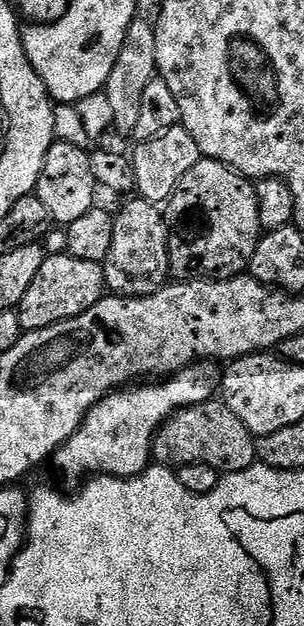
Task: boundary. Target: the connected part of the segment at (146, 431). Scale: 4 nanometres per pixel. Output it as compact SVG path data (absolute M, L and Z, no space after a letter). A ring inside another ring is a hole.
M199 361L161 381L146 381L143 382L146 383L143 387L130 385L110 392L86 414L82 427L72 433L70 440L54 452L52 464L54 463L55 469L68 482L79 482L78 484L87 477L99 475L127 479L142 474L151 466L154 436L163 423L171 419L177 411L211 402L219 394L220 371L214 367L217 366Z

